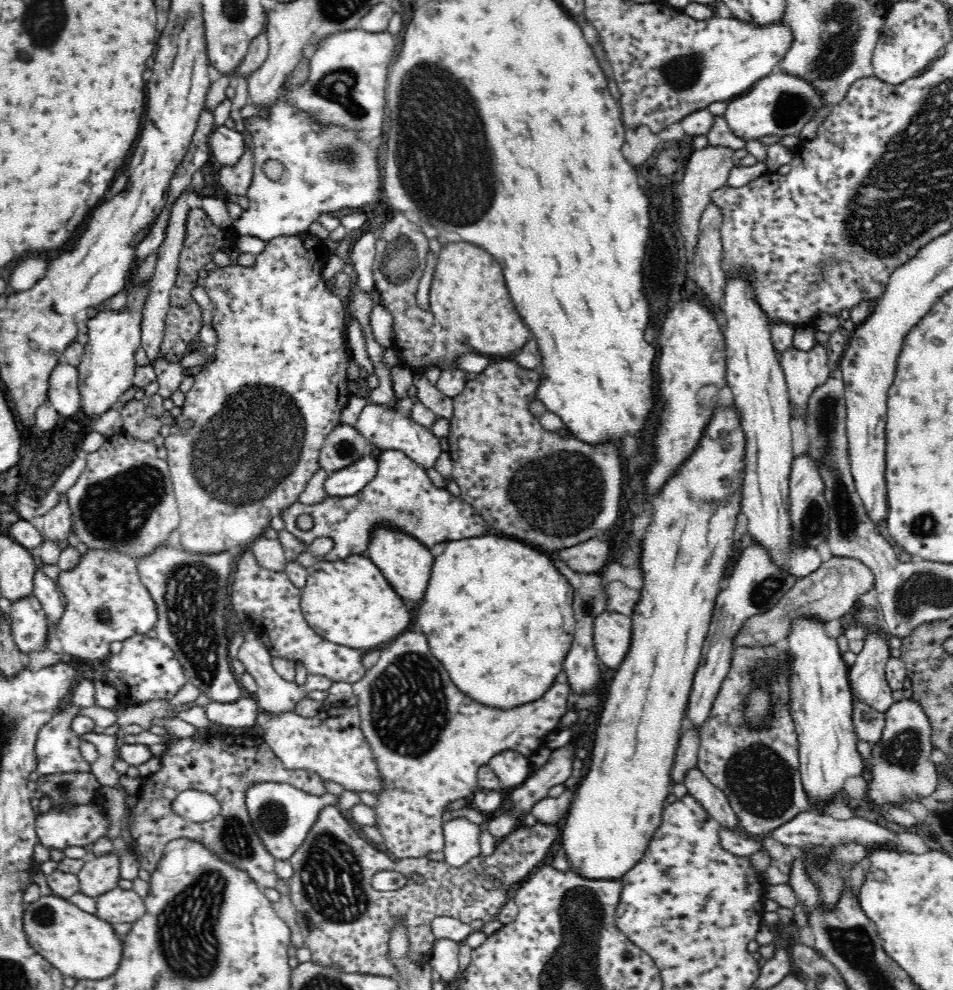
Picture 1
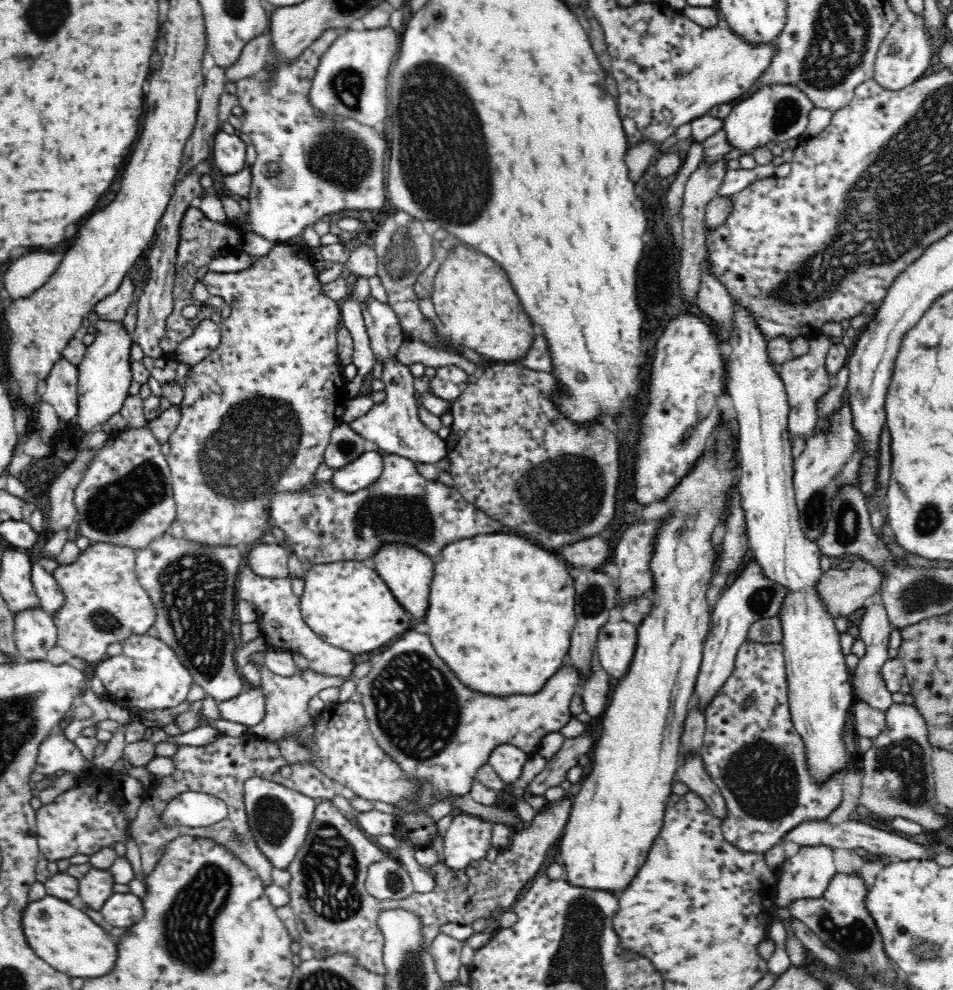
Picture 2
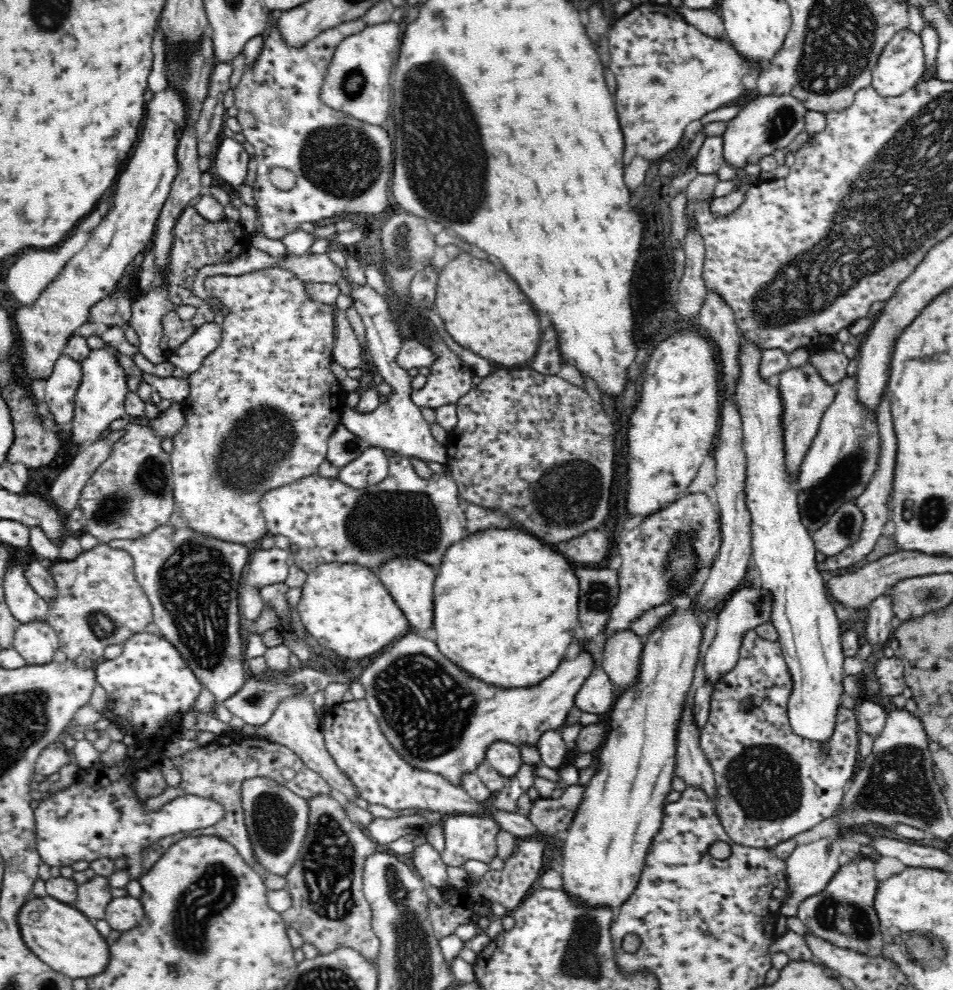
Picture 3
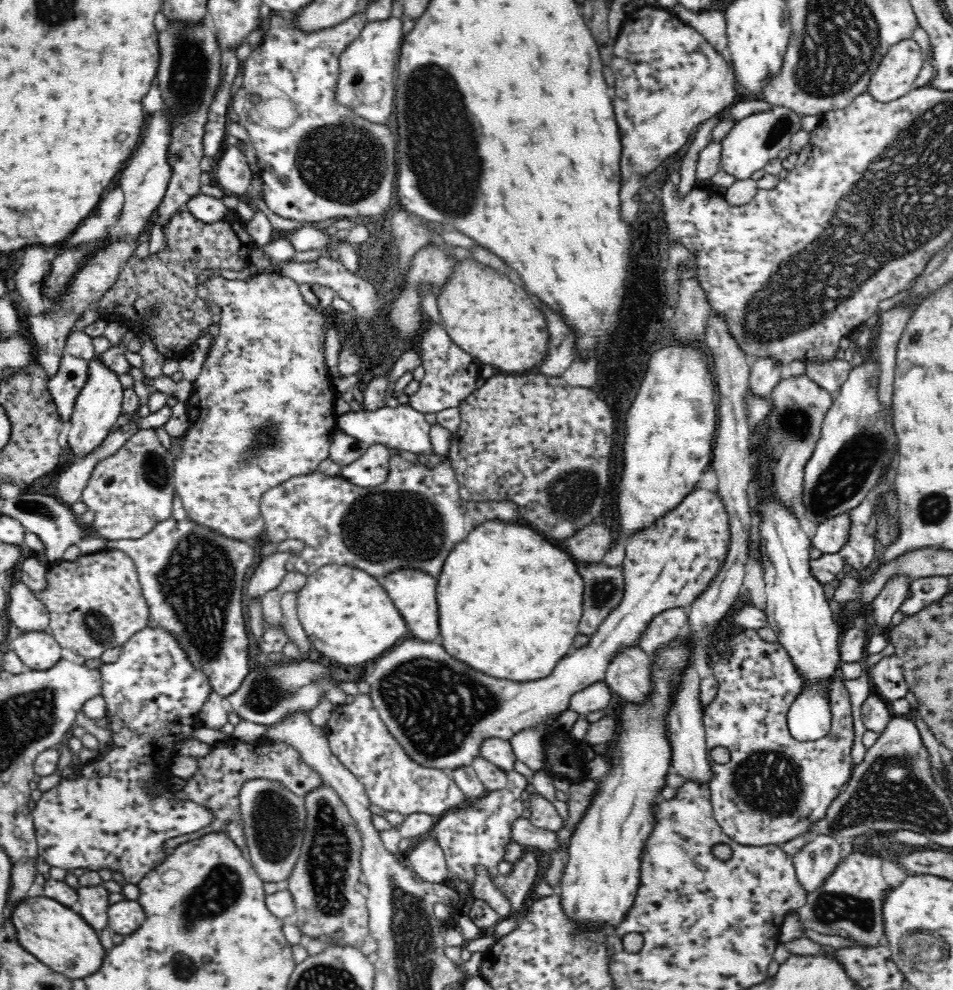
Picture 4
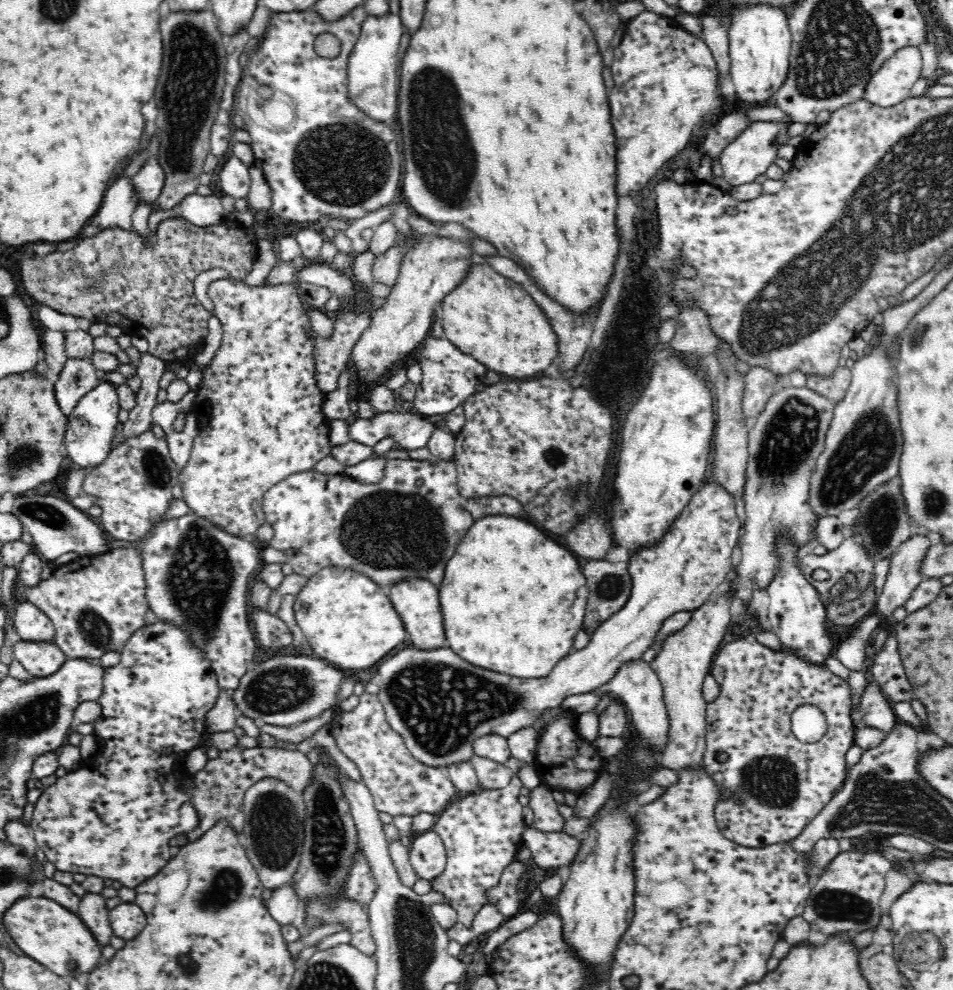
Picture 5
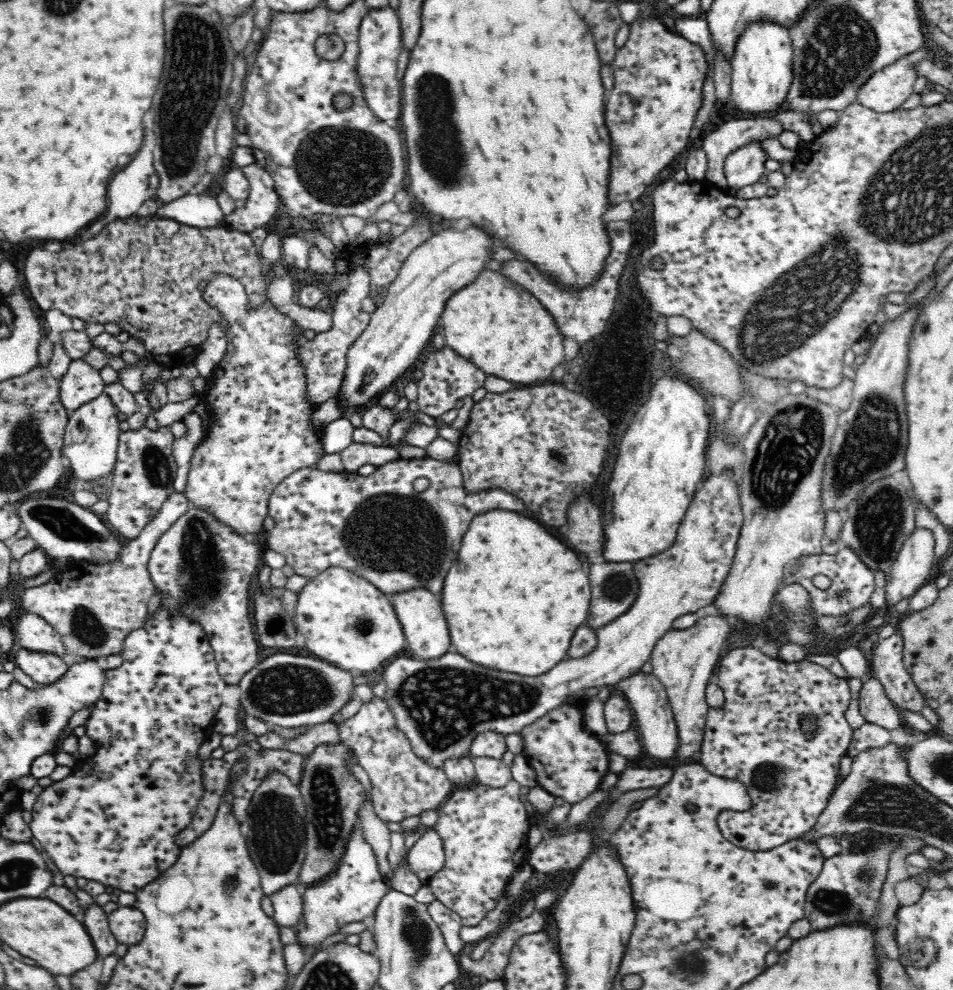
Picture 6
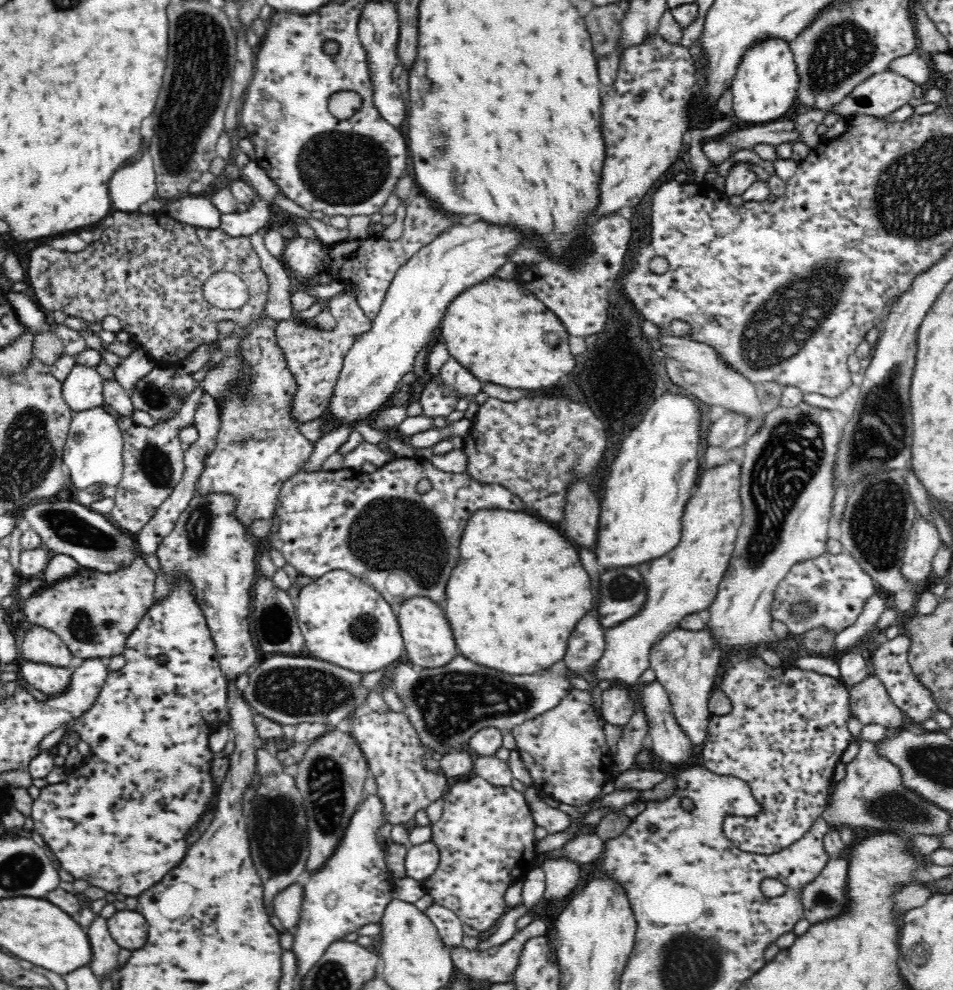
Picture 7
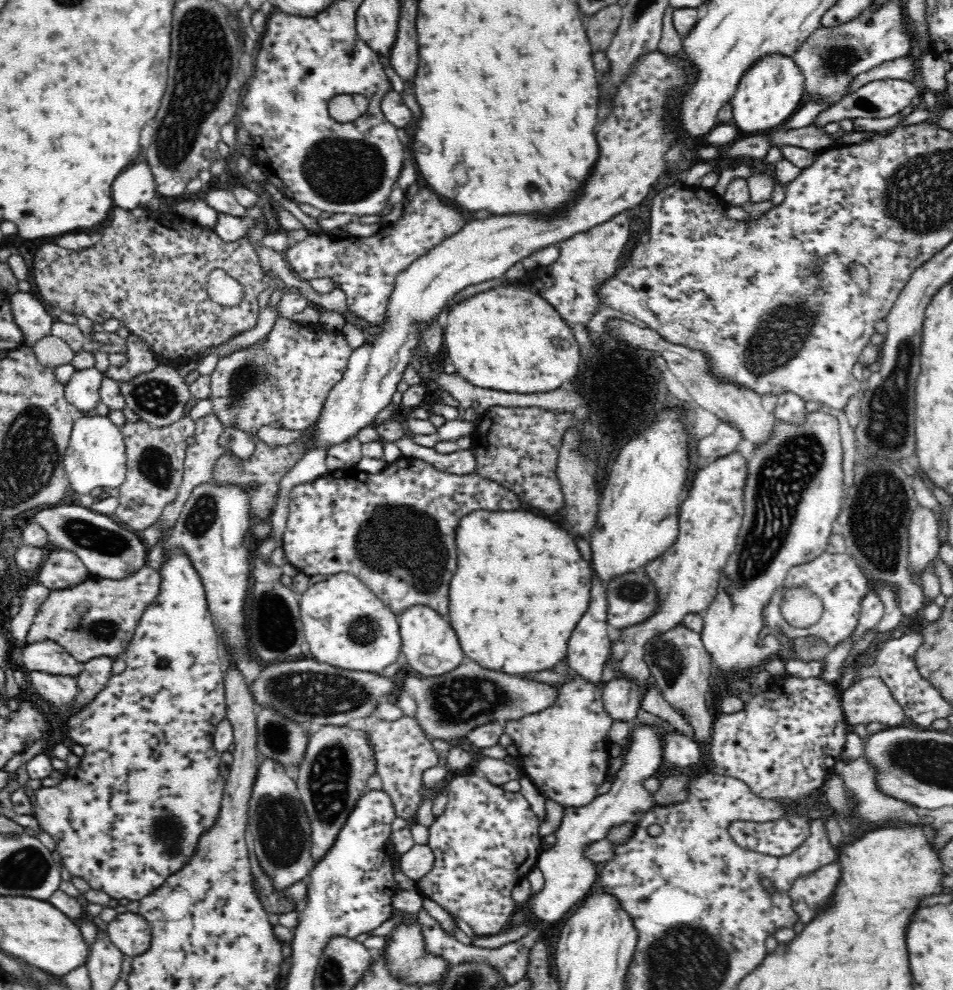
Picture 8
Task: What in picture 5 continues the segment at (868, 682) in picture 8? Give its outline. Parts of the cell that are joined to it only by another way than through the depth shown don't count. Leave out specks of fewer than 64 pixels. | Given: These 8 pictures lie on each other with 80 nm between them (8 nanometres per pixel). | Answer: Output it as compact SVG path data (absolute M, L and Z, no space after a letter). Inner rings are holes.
M874 682L866 685L860 701L860 714L863 724L888 732L900 720L894 713L893 703Z

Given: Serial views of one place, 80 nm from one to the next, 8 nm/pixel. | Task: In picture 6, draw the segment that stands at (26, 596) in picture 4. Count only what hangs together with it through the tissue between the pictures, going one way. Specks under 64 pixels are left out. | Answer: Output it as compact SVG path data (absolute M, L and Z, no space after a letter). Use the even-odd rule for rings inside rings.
M28 611L18 620L15 638L18 647L30 652L56 655L62 659L66 652L58 631Z

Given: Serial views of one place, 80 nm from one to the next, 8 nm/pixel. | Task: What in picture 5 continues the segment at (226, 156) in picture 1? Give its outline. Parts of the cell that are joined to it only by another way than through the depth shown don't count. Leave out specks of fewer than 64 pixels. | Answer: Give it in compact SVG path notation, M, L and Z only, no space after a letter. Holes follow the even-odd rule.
M235 155L227 159L220 170L220 187L222 194L232 198L247 198L251 187L248 166L244 165Z

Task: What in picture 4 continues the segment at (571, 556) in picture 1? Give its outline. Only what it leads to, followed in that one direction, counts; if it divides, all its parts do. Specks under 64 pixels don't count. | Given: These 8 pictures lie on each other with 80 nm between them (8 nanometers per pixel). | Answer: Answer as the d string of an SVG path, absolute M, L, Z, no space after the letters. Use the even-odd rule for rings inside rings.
M601 519L594 520L594 524L586 524L579 530L572 538L564 540L564 548L570 552L570 556L582 560L582 564L600 563L606 551L614 545L610 530Z

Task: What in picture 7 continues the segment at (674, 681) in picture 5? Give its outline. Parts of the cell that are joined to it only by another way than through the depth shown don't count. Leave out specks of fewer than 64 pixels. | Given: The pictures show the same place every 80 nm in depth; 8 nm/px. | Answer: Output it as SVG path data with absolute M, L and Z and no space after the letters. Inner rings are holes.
M678 627L650 646L649 668L654 670L657 681L666 689L677 723L696 746L707 740L707 728L712 715L708 701L715 688L714 678L718 676L720 660L720 649L706 628L689 631Z

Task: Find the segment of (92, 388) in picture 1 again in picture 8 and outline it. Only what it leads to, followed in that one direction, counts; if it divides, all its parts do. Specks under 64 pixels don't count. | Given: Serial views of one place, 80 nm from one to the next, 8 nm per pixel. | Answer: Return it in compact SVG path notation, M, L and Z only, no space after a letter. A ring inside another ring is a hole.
M104 416L75 419L63 462L72 490L82 496L92 494L92 490L99 494L104 488L119 488L127 473L125 442L119 428Z

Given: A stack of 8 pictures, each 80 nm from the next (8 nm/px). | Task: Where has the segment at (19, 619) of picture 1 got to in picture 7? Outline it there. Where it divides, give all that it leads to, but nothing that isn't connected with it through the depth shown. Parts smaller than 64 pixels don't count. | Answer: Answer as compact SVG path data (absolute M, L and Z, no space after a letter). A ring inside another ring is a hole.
M22 661L20 670L27 685L49 697L66 692L71 683L72 670L69 667L52 667L44 663Z

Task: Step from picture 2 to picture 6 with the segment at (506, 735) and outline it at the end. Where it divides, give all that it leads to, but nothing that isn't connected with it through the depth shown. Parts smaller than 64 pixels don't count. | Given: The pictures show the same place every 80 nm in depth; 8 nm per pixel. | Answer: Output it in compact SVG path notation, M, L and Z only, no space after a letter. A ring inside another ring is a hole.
M732 467L710 474L706 480L700 482L678 527L675 543L662 554L633 564L639 585L637 599L628 612L596 630L598 644L584 658L560 661L554 668L538 676L520 676L472 664L464 656L450 652L440 659L429 661L416 659L414 656L396 656L391 664L383 668L382 682L388 688L387 705L397 720L398 730L406 733L413 751L420 758L425 758L431 766L442 769L446 760L469 756L470 744L481 732L493 730L503 735L518 733L526 724L532 724L534 720L560 706L578 690L605 685L613 687L642 670L650 660L655 644L673 628L673 622L679 616L694 613L703 606L714 603L722 582L730 572L743 525L738 486L738 473L734 473Z

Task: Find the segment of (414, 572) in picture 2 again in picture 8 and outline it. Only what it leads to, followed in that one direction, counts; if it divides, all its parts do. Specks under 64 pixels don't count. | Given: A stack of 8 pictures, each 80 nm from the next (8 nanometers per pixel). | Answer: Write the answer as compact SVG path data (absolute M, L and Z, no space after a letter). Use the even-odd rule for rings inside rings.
M425 606L410 607L398 615L399 633L402 641L402 654L408 666L423 677L439 677L457 669L464 662L464 652L458 644L452 625L436 611Z

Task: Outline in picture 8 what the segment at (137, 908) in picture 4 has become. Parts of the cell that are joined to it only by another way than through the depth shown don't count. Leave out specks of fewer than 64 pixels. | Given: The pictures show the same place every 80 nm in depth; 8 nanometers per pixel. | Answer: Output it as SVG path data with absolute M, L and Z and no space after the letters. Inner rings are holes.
M121 913L107 924L110 942L132 958L144 954L151 945L151 926L138 913Z

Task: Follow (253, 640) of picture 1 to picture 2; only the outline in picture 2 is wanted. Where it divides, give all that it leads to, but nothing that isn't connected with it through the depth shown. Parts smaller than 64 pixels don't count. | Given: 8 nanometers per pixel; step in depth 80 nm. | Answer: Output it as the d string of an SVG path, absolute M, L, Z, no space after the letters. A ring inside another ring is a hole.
M260 652L253 655L253 660L261 664L261 689L266 695L267 705L266 705L266 716L265 719L256 726L249 727L249 732L257 735L258 738L262 738L266 741L278 743L286 739L290 741L296 741L298 745L306 747L310 753L312 753L312 758L315 762L318 759L315 758L313 754L313 744L315 728L313 720L315 716L310 714L308 710L308 703L311 698L314 698L320 690L324 688L330 688L330 686L340 686L344 684L348 679L359 679L365 676L370 670L370 662L366 662L354 667L354 670L350 672L350 676L330 676L329 674L320 674L310 667L300 670L296 665L296 672L292 676L278 676L270 672L266 665L264 664L264 653Z

